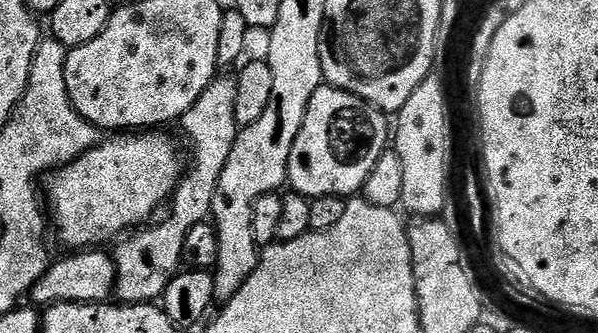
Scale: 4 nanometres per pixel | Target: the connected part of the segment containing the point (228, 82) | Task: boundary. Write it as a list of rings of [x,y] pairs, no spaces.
[[[218,74],[213,82],[207,85],[207,89],[203,89],[199,101],[195,101],[195,105],[181,116],[179,127],[185,130],[185,135],[189,138],[193,160],[190,163],[188,160],[187,170],[182,174],[181,181],[171,196],[173,208],[170,209],[169,216],[162,223],[154,222],[149,225],[154,227],[146,226],[138,230],[134,234],[138,234],[134,239],[126,238],[121,241],[126,243],[116,244],[118,247],[117,251],[115,250],[117,262],[115,295],[121,303],[151,303],[160,300],[167,285],[182,270],[181,254],[187,233],[191,233],[195,225],[210,218],[215,185],[219,185],[223,165],[227,165],[227,157],[231,157],[231,149],[237,140],[239,128],[235,121],[236,88],[237,81],[232,74]]]

